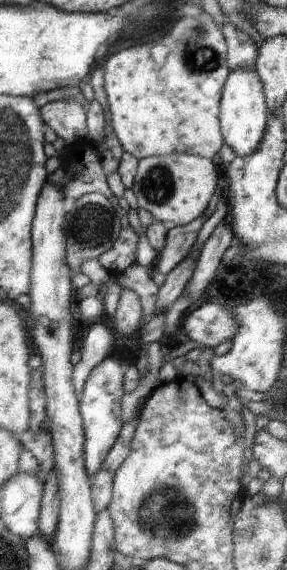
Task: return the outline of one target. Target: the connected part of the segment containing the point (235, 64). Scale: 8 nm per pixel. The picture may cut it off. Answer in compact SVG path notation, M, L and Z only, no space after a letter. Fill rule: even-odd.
M231 23L223 25L221 29L226 39L226 61L229 71L254 67L258 54L258 47L255 41L249 35L245 35L243 31L235 29Z

